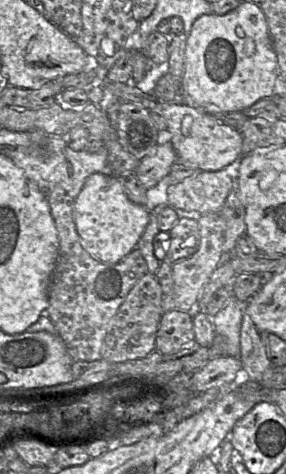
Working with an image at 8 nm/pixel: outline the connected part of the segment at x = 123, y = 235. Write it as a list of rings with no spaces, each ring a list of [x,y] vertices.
[[[90,175],[76,197],[73,218],[76,231],[87,252],[104,264],[116,264],[137,248],[149,222],[150,211],[130,201],[114,175]]]

